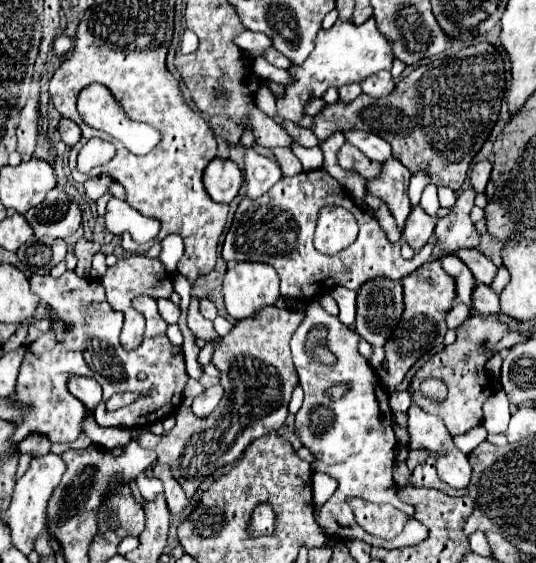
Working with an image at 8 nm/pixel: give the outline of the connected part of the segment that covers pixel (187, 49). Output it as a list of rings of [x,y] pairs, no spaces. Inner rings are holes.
[[[186,29],[182,35],[182,41],[180,41],[180,51],[184,55],[188,55],[188,53],[194,53],[196,49],[198,49],[198,37],[196,37],[196,33]]]

